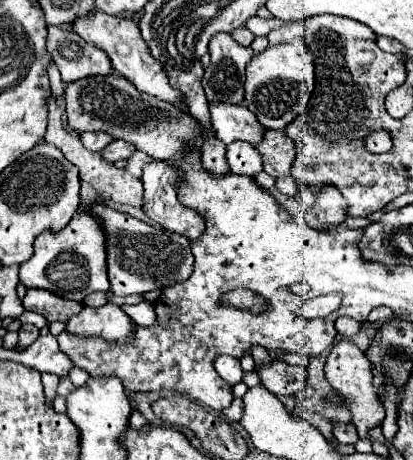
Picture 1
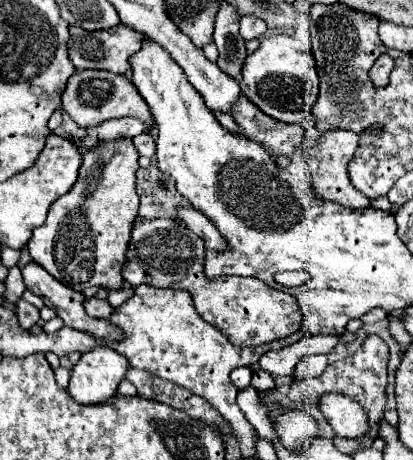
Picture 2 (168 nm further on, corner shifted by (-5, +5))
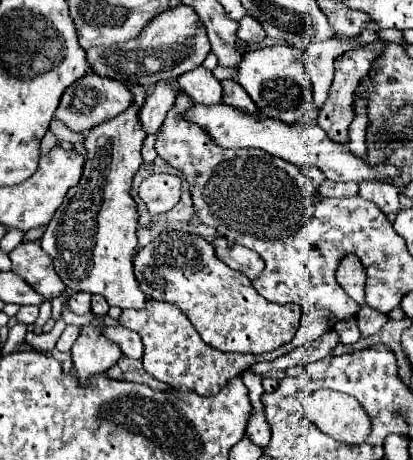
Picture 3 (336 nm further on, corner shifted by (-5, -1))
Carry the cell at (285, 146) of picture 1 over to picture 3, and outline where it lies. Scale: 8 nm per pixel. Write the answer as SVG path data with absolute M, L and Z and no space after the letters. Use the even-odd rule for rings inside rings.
M222 80L222 102L228 106L236 106L238 110L246 110L250 114L258 114L256 104L248 94L244 94L244 88L236 80Z

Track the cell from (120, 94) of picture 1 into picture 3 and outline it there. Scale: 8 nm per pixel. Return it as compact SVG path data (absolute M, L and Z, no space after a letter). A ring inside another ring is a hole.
M90 72L84 78L76 80L72 86L68 86L68 90L60 98L60 106L56 108L54 118L64 122L72 132L86 132L92 126L124 112L130 104L132 104L132 92L128 92L128 88L124 84L98 76L96 72Z

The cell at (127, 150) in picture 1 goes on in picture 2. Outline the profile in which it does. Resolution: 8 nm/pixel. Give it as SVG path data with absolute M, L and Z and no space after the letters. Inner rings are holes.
M140 134L140 136L136 136L136 138L132 138L132 142L134 142L134 146L136 146L136 150L138 150L138 154L140 156L154 156L154 152L156 152L156 144L154 144L154 136L148 136L148 134Z

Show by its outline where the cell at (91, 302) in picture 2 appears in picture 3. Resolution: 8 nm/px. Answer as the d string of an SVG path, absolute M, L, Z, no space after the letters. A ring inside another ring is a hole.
M74 292L68 300L68 308L74 314L86 314L90 312L90 294L88 292Z

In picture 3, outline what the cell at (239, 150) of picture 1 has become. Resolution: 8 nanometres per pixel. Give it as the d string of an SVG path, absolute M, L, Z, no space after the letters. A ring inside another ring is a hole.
M198 66L198 68L182 74L178 78L178 82L180 82L182 90L186 92L186 96L192 102L210 106L210 104L218 104L220 98L222 98L222 86L220 86L220 82L204 66Z

